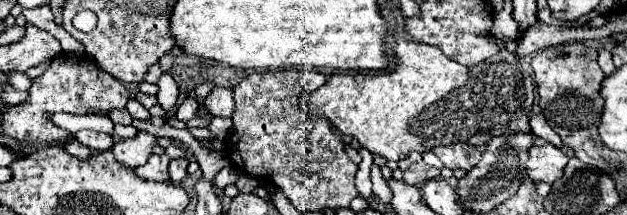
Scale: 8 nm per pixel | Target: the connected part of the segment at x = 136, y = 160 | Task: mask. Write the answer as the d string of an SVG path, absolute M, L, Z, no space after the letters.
M138 132L134 138L118 140L112 146L112 152L120 164L124 164L128 168L136 168L148 160L148 156L152 154L152 150L156 146L156 140L160 140L160 138L154 134Z

